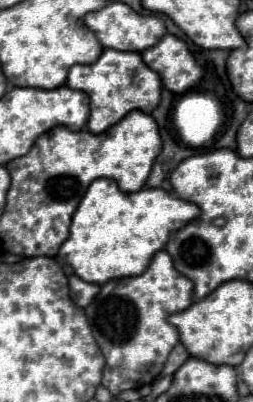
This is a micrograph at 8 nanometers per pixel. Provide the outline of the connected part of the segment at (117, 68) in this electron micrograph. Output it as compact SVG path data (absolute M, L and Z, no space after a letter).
M108 48L94 64L72 66L66 84L74 90L88 94L90 98L88 130L94 134L106 132L116 122L120 122L120 118L124 118L130 110L140 110L150 114L158 106L162 92L160 76L142 62L142 56L138 52L120 52Z

